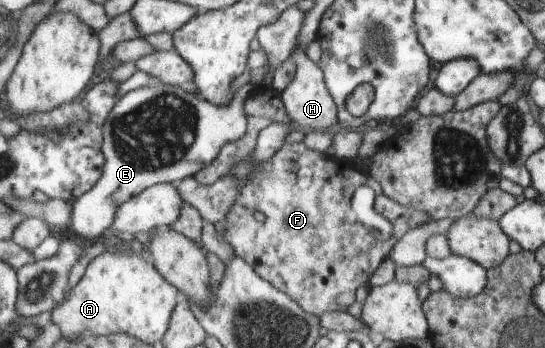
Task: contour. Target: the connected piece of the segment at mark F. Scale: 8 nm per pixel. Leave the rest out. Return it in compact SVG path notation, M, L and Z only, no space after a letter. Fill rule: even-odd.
M304 142L283 144L264 164L254 164L249 156L236 165L229 175L246 182L226 214L227 230L222 234L226 242L233 248L235 256L244 258L244 262L250 263L272 286L290 295L305 311L319 317L324 313L347 311L355 301L356 290L364 282L369 282L378 266L390 256L396 242L409 230L433 220L425 211L402 205L385 195L379 180L372 178L367 170L363 171L350 159L333 158L310 150ZM359 186L369 186L375 190L374 210L392 224L392 236L388 240L377 240L364 224L353 221L350 203ZM258 211L265 214L265 222L256 220L255 212Z

